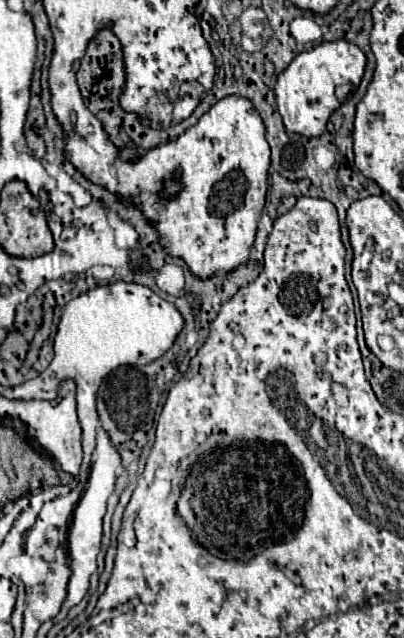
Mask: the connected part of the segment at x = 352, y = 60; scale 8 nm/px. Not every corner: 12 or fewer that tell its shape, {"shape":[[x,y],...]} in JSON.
{"shape":[[348,41],[296,55],[274,89],[286,131],[320,137],[360,85],[364,53]]}

